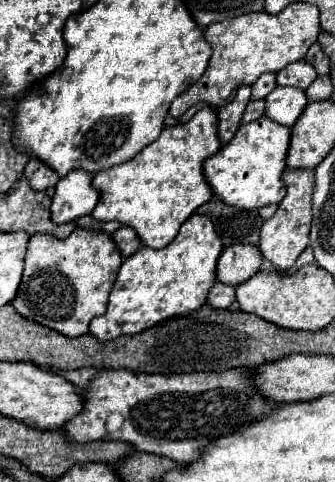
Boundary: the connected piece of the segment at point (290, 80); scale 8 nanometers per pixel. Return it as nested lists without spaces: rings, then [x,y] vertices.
[[[296,61],[278,71],[278,85],[280,87],[298,87],[298,89],[308,89],[308,85],[316,79],[316,71],[310,63],[306,61]]]

